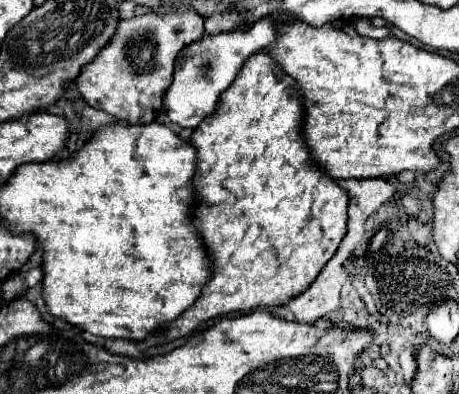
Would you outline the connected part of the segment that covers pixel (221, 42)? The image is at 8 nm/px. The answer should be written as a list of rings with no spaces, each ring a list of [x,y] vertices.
[[[265,17],[265,19],[257,21],[249,31],[229,31],[229,33],[219,33],[219,35],[205,35],[199,43],[191,43],[191,47],[185,47],[179,53],[173,83],[163,97],[163,109],[169,117],[169,121],[179,127],[195,129],[207,115],[211,115],[221,91],[225,91],[231,85],[231,79],[235,79],[235,75],[239,73],[245,59],[251,57],[253,53],[273,45],[275,39],[277,39],[275,23],[273,23],[273,19]]]

